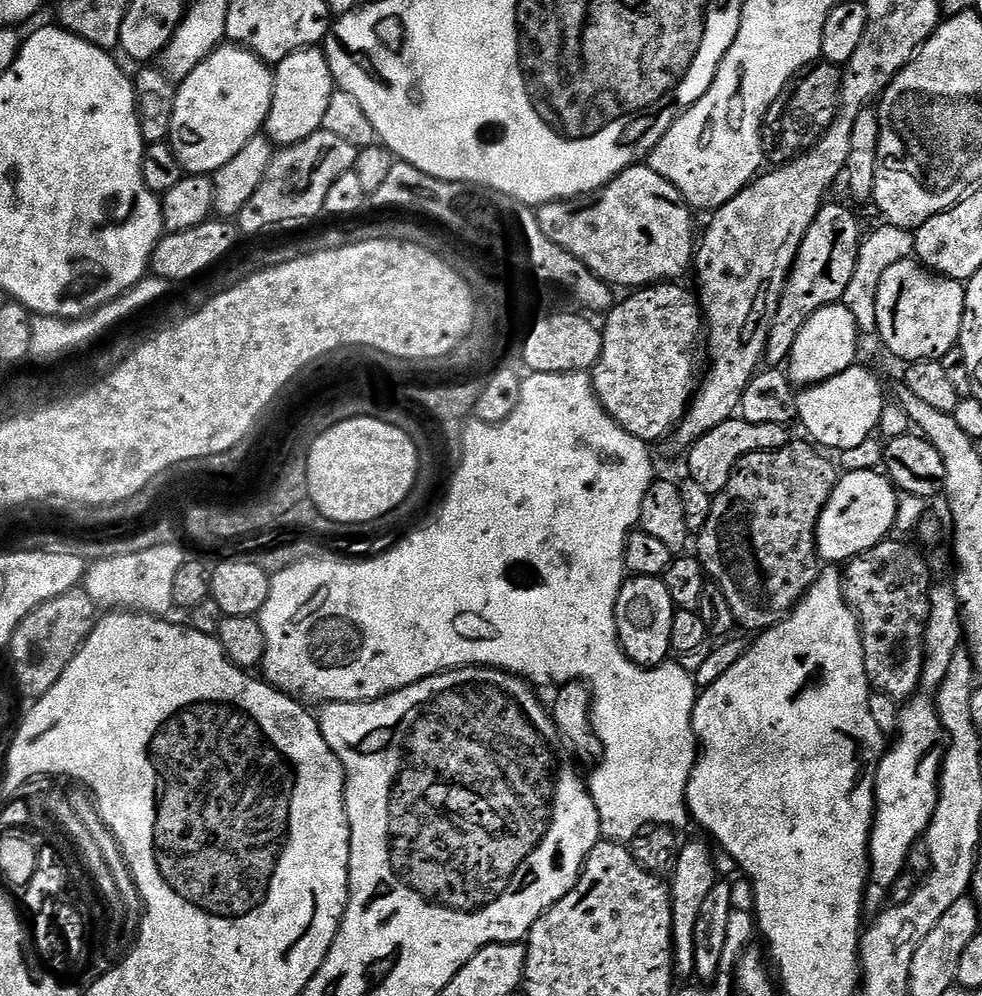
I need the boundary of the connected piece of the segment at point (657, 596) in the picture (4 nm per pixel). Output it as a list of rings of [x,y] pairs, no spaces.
[[[632,576],[620,587],[616,603],[616,629],[620,648],[638,666],[656,668],[669,659],[670,626],[674,622],[677,606],[670,598],[663,579],[658,576]]]

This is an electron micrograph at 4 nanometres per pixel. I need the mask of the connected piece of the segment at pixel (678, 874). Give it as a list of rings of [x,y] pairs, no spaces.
[[[692,840],[683,845],[676,854],[676,867],[670,873],[672,889],[672,950],[674,953],[674,972],[677,977],[694,973],[694,925],[702,902],[706,902],[710,890],[718,883],[718,875],[713,864],[713,849],[700,840]]]

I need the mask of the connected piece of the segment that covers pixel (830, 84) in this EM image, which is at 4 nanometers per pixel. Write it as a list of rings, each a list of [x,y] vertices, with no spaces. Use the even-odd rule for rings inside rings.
[[[817,62],[793,79],[779,101],[770,105],[768,115],[764,117],[762,139],[769,161],[787,162],[819,140],[840,110],[840,87],[843,81],[841,69],[827,62]]]

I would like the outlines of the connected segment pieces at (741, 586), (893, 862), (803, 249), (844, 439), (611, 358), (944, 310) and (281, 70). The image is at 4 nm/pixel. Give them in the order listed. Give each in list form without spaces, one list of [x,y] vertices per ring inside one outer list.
[[[793,439],[786,446],[775,448],[773,452],[751,452],[736,461],[736,467],[733,468],[732,476],[726,482],[726,486],[721,492],[713,495],[710,518],[706,518],[706,526],[702,526],[702,530],[698,534],[697,540],[700,541],[697,542],[696,548],[694,544],[695,555],[699,556],[700,561],[704,563],[707,579],[718,585],[722,594],[726,594],[726,602],[730,602],[733,618],[740,628],[763,630],[782,622],[795,608],[796,603],[805,596],[821,571],[822,561],[816,554],[816,523],[820,517],[820,511],[824,508],[824,503],[828,501],[832,487],[836,485],[838,471],[836,472],[835,466],[823,456],[825,453],[815,443],[809,442],[807,439],[804,440]]]
[[[917,694],[901,708],[904,709],[896,720],[896,741],[893,744],[891,741],[876,771],[876,815],[872,821],[872,836],[868,839],[870,883],[866,889],[866,904],[869,909],[879,909],[885,903],[883,900],[886,900],[894,882],[906,870],[908,855],[914,842],[927,833],[934,818],[940,793],[940,768],[944,764],[946,733],[936,714],[936,703],[931,695]]]
[[[828,202],[821,207],[810,230],[806,230],[806,238],[802,238],[798,246],[796,261],[788,271],[788,280],[784,283],[782,298],[778,302],[778,310],[772,319],[766,342],[763,359],[765,365],[783,365],[792,355],[794,338],[798,338],[798,330],[802,330],[804,323],[826,305],[843,301],[846,286],[858,262],[861,239],[860,224],[846,205]]]
[[[855,364],[821,384],[805,387],[797,395],[797,419],[819,447],[854,450],[879,427],[885,403],[886,397],[877,376],[862,364]]]
[[[661,282],[651,286],[645,286],[639,290],[633,291],[629,300],[621,299],[607,313],[608,321],[602,324],[604,341],[602,342],[602,354],[598,358],[598,362],[590,369],[592,377],[592,390],[596,397],[600,399],[600,405],[606,410],[606,414],[610,414],[610,418],[614,418],[614,422],[618,422],[618,426],[622,426],[622,430],[626,430],[630,434],[634,434],[634,438],[645,442],[653,442],[658,440],[668,432],[671,433],[677,427],[678,421],[683,417],[697,387],[698,372],[696,376],[696,351],[699,350],[700,344],[702,348],[702,333],[706,328],[704,313],[698,303],[698,296],[695,291],[683,288],[680,282]]]
[[[915,258],[894,262],[878,286],[878,337],[886,347],[896,348],[904,362],[943,358],[960,339],[965,291],[961,281],[936,275]]]
[[[323,47],[294,50],[290,58],[275,65],[272,78],[272,101],[266,125],[266,135],[273,145],[297,144],[324,127],[326,109],[334,91],[330,62]]]

